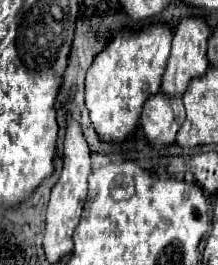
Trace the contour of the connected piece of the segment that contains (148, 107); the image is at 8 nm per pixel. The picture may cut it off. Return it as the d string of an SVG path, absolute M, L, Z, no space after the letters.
M165 92L149 96L143 104L141 126L145 136L155 148L175 142L175 134L185 120L185 108L181 98L169 98Z

